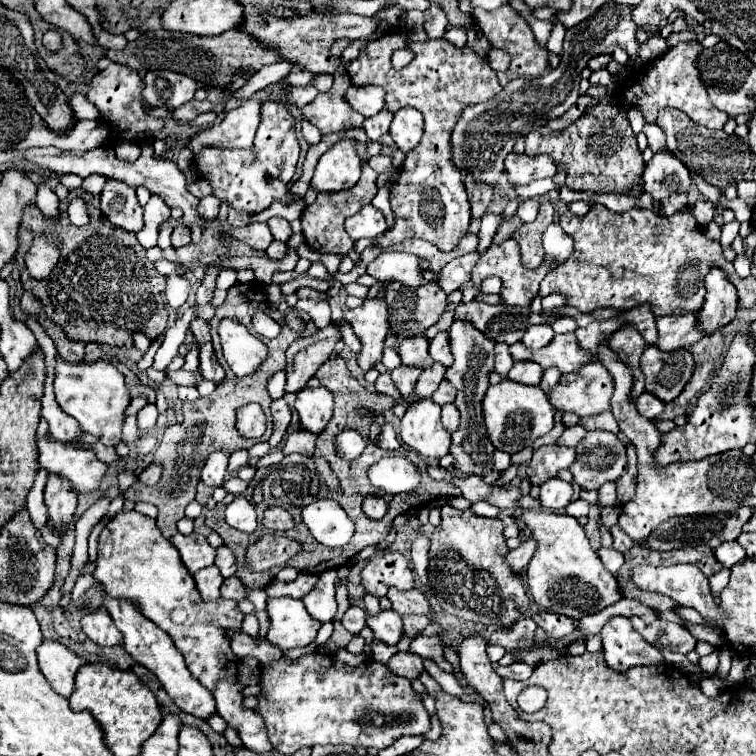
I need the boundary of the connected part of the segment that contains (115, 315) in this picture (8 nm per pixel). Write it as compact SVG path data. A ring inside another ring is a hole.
M83 188L71 190L67 194L67 198L63 200L71 200L75 196L83 196L87 198L87 204L95 204L91 206L91 222L87 226L73 226L67 218L67 204L59 204L59 216L55 222L55 232L57 236L63 236L65 246L61 250L61 258L59 264L55 266L55 270L51 272L51 276L47 276L47 280L31 280L27 266L25 266L25 254L23 254L23 246L25 244L25 234L45 234L51 232L47 222L45 222L45 214L37 208L37 204L31 204L23 210L23 226L21 226L21 242L19 242L19 250L17 250L17 266L21 270L21 284L25 290L31 292L23 292L21 296L21 308L25 314L33 314L43 328L47 330L47 334L51 336L51 340L57 346L59 356L63 356L67 362L81 362L83 360L83 342L99 342L99 344L111 344L111 346L133 346L131 334L133 332L143 332L149 340L155 340L157 336L161 336L167 330L167 310L165 310L165 300L163 300L163 292L167 286L167 276L159 274L153 266L153 262L147 260L145 256L145 248L139 244L137 236L123 230L123 228L115 228L115 224L111 224L101 212L99 212L99 194L93 196L89 192L85 192Z

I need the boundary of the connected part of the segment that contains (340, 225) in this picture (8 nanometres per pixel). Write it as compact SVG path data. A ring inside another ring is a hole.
M367 164L363 166L363 174L359 178L359 182L355 184L355 188L349 188L347 192L323 192L317 194L315 202L309 204L305 208L305 212L301 214L301 224L303 224L303 236L305 236L305 244L319 252L319 254L337 254L343 256L353 248L353 240L347 236L345 230L345 220L353 214L357 214L363 206L367 206L373 196L377 194L377 172L373 172Z

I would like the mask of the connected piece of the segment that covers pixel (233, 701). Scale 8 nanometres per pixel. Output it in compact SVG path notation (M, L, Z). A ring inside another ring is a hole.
M121 510L105 524L99 536L97 554L93 574L105 586L107 594L135 600L141 612L173 638L177 650L185 658L187 670L209 688L217 702L217 712L239 732L245 748L255 752L271 750L263 720L259 714L243 706L241 686L235 678L239 658L231 650L229 638L225 636L227 628L241 628L243 614L237 610L237 602L225 598L203 602L193 576L181 562L177 548L159 532L153 518L135 510Z

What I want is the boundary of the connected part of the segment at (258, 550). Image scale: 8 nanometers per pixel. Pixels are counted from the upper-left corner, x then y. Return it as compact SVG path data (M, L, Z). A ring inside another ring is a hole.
M265 534L255 544L247 546L245 564L247 564L247 568L261 572L261 570L269 570L273 566L287 564L299 552L303 552L301 542L291 540L287 536L277 538L273 534Z

